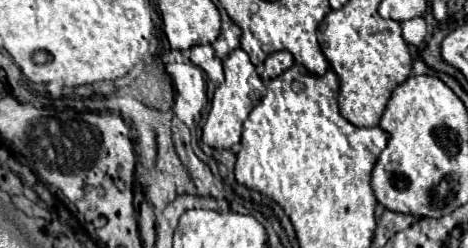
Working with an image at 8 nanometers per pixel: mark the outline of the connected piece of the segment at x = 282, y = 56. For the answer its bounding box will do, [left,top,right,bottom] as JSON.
[265,51,295,79]

